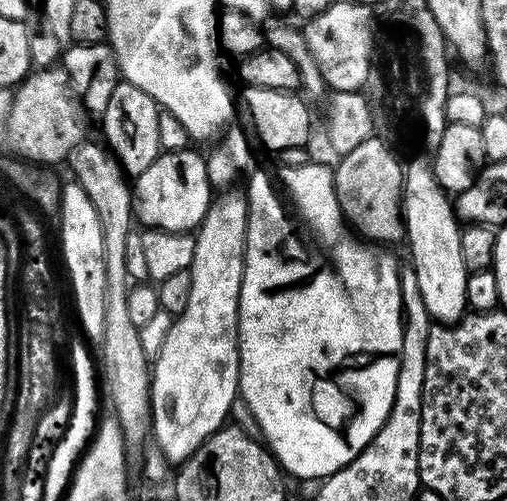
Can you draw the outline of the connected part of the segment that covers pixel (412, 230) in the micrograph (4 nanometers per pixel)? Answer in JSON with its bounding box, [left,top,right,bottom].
[401,184,467,324]

